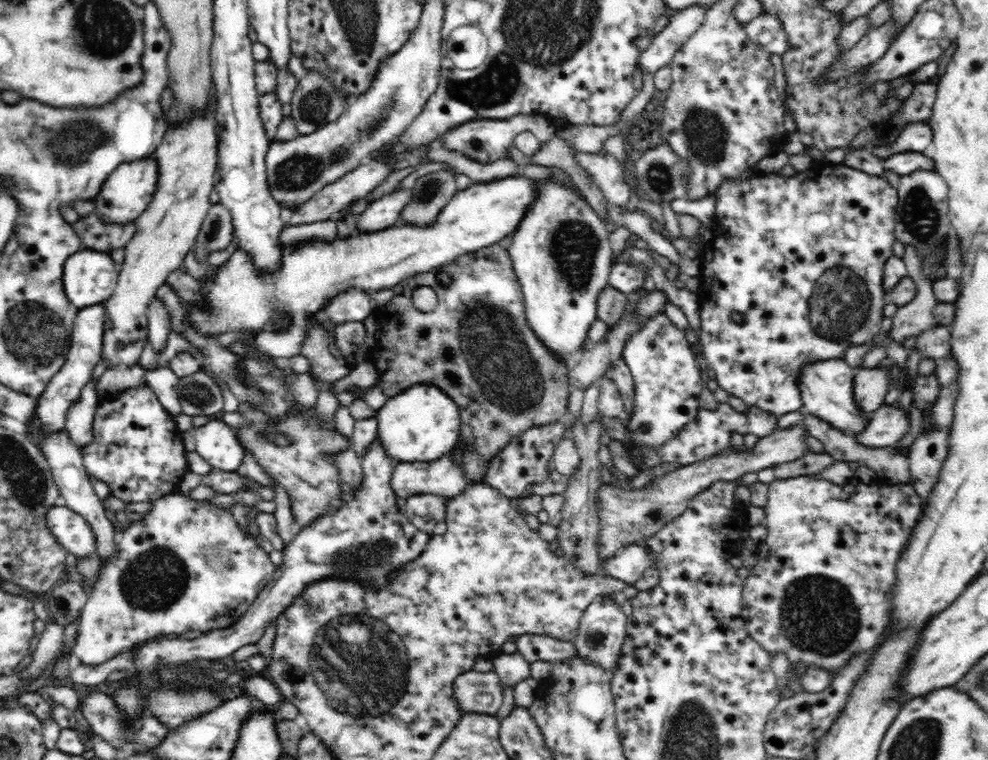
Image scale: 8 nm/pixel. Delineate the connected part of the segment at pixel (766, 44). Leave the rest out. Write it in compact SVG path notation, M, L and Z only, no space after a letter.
M758 14L743 27L749 39L770 54L782 57L788 49L787 34L784 32L781 20L774 14Z

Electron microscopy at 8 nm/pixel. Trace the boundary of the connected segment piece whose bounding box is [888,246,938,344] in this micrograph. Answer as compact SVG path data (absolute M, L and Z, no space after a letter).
M904 246L905 253L901 258L907 268L907 275L912 278L917 288L916 296L904 306L898 307L891 317L892 326L888 335L901 344L903 340L917 337L921 332L938 325L934 320L933 310L937 305L933 293L933 281L922 271L921 260L911 246Z

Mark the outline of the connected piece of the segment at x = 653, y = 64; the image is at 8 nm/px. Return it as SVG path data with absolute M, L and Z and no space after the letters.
M700 5L679 9L652 40L647 49L638 56L638 64L644 73L654 73L662 66L669 66L674 54L704 24L706 10Z

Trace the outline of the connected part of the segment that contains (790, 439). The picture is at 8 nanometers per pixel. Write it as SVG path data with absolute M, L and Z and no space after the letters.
M803 424L792 426L791 429L778 427L768 436L759 438L751 449L728 449L723 453L716 453L703 461L681 466L658 477L654 482L646 484L641 489L624 490L604 483L598 487L598 516L600 517L601 531L598 539L599 561L604 562L612 558L628 545L643 544L650 536L654 536L665 524L680 516L690 504L690 500L700 494L702 490L710 488L714 482L723 480L738 480L748 472L760 472L764 468L773 468L783 462L790 462L810 452L804 438L808 436Z

